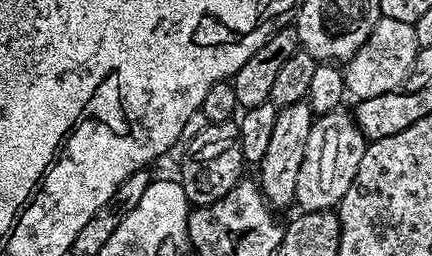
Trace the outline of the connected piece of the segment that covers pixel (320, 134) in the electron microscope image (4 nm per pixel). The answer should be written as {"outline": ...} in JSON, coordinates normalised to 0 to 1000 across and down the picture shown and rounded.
{"outline":[[[780,430],[738,449],[722,508],[713,508],[713,570],[704,582],[704,633],[694,633],[694,684],[685,691],[681,797],[704,828],[762,828],[806,758],[824,664],[833,664],[833,617],[852,559],[808,434]]]}

